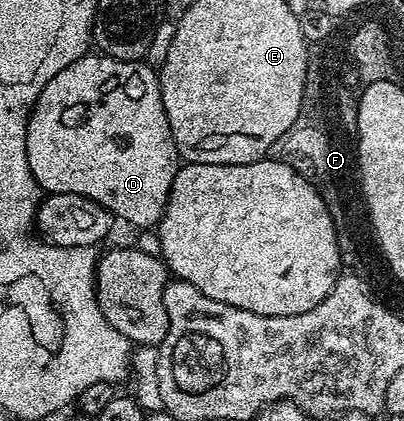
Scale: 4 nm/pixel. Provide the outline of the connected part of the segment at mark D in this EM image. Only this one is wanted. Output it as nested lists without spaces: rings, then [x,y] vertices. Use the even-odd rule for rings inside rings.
[[[87,53],[81,59],[69,63],[39,93],[37,104],[29,113],[27,124],[27,161],[31,165],[33,182],[42,192],[50,195],[59,193],[79,193],[85,197],[91,197],[99,205],[103,205],[118,220],[130,223],[133,227],[145,227],[141,229],[153,229],[161,221],[161,214],[165,211],[165,202],[169,196],[171,185],[175,181],[175,173],[179,166],[177,146],[171,137],[171,125],[167,121],[167,113],[163,109],[163,97],[161,96],[161,80],[154,68],[141,61],[132,59],[113,59],[110,55],[100,53]]]

